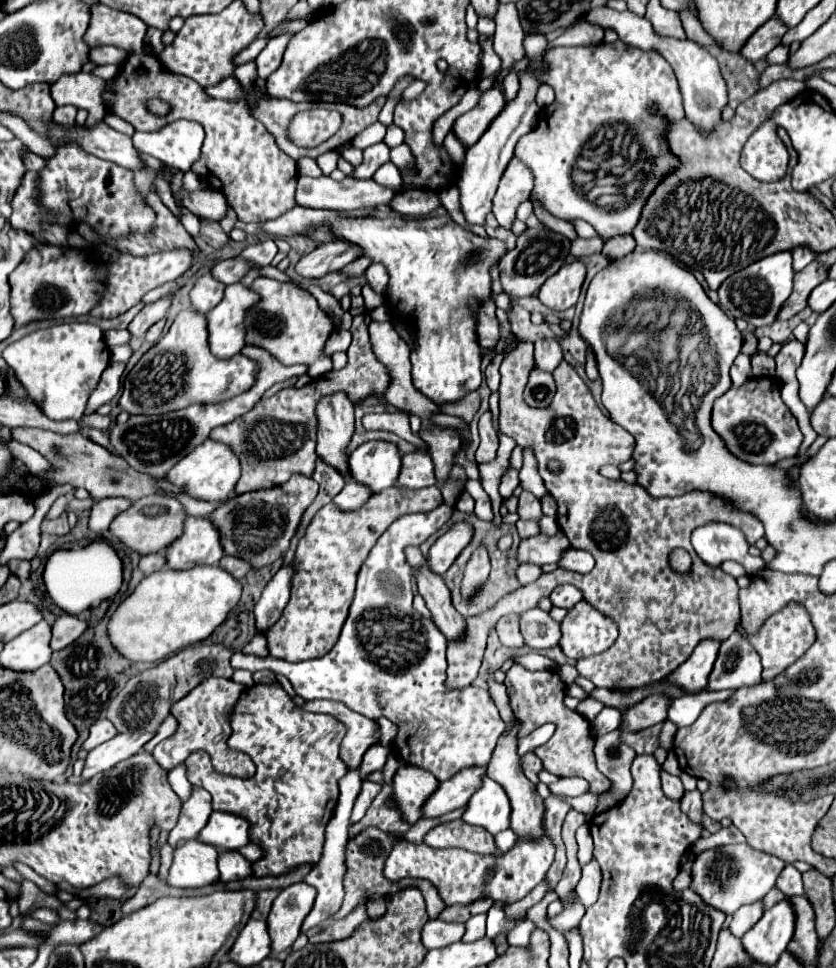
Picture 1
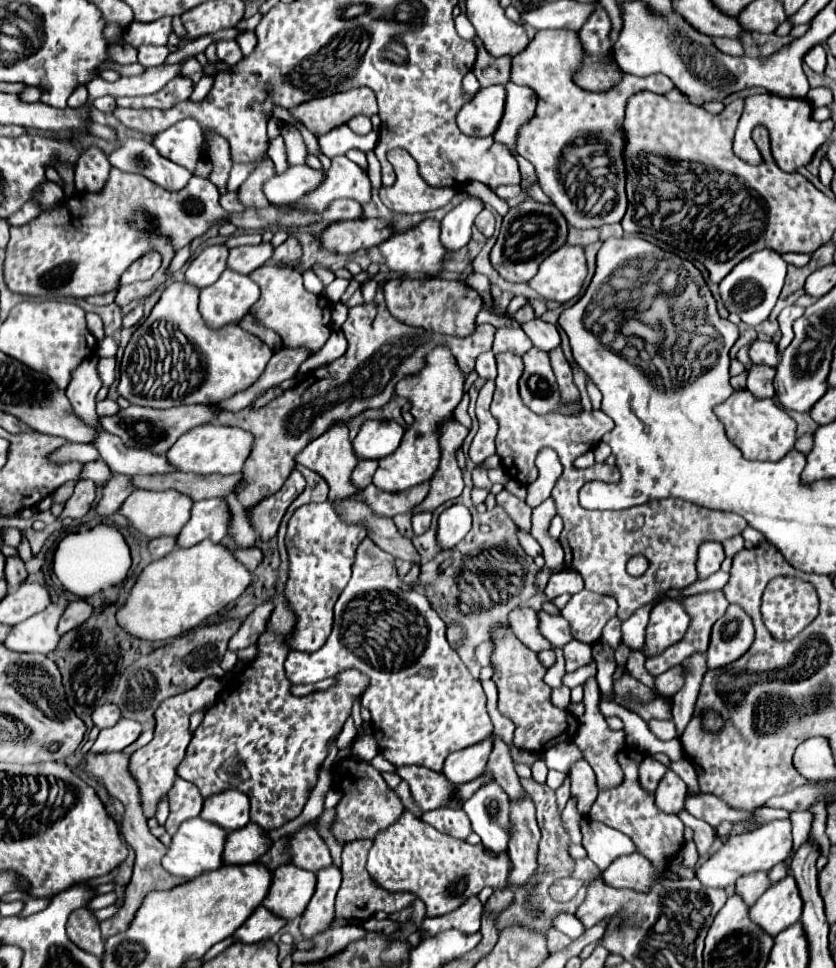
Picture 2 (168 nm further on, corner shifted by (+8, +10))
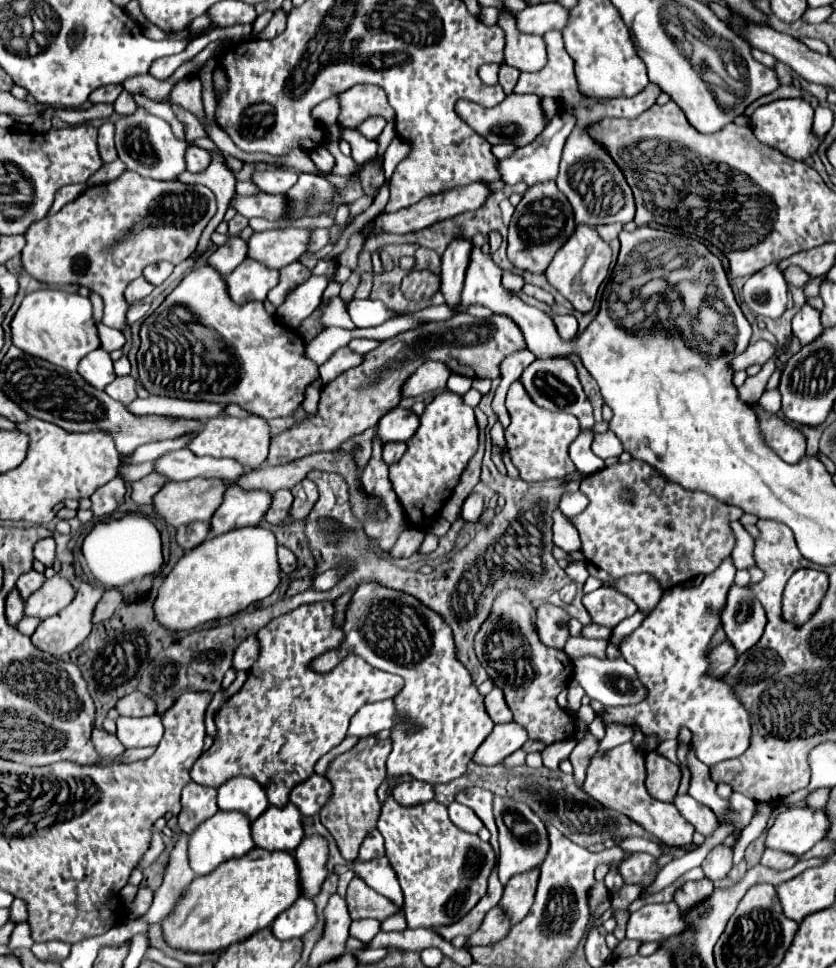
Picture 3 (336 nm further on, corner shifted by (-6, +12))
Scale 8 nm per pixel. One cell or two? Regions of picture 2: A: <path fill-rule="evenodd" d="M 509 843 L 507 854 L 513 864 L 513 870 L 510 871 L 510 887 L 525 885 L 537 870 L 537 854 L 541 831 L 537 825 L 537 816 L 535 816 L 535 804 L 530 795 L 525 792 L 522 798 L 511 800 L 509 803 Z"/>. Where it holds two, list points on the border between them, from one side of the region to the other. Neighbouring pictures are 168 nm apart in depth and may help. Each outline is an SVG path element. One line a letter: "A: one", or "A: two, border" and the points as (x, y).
A: one

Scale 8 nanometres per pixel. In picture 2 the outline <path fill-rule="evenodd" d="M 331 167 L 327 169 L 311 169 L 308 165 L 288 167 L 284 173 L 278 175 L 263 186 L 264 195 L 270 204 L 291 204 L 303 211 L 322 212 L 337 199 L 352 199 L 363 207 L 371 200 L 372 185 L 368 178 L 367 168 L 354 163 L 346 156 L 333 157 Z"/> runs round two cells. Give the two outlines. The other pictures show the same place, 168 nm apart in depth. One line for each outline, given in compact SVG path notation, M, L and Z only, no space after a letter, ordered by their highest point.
M346 156L333 157L331 167L318 190L311 191L305 198L291 203L303 211L322 212L337 199L352 199L363 207L371 200L372 185L367 168L354 163Z
M305 164L288 167L281 175L268 180L263 186L264 195L273 205L295 203L318 190L325 177L326 170L322 168L311 169Z

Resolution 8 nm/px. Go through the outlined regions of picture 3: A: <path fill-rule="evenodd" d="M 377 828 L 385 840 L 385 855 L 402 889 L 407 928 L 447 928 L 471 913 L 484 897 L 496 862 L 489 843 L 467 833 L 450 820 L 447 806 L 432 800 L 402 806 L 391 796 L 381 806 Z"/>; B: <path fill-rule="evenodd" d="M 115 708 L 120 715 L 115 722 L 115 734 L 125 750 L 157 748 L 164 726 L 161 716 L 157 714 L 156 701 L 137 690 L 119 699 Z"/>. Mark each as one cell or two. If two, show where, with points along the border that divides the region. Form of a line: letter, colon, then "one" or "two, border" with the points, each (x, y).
A: one
B: two, border (156, 714), (139, 717), (120, 716)

